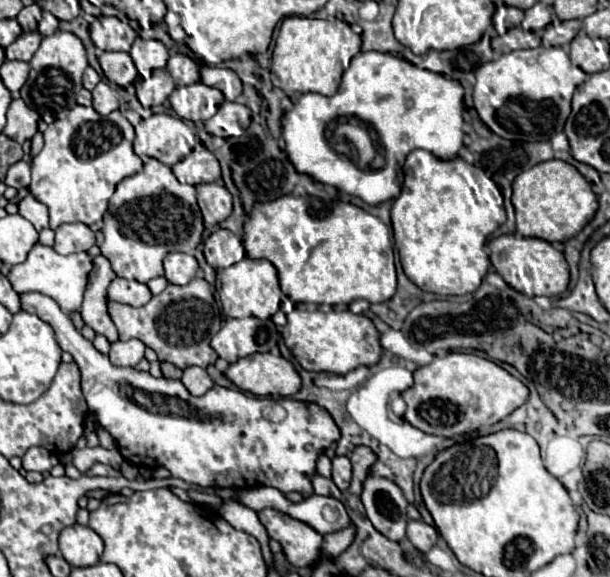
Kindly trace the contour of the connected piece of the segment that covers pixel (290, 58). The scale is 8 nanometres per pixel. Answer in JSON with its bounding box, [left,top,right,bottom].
[271,16,352,96]

